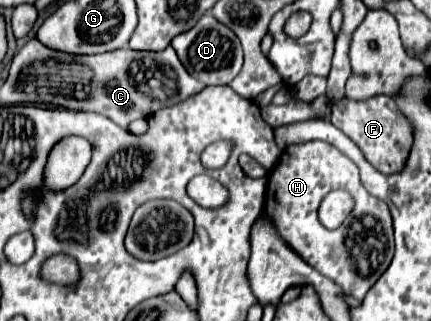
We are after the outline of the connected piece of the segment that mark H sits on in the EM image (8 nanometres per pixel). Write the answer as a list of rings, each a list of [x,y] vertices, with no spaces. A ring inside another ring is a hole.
[[[304,141],[304,143],[292,143],[284,149],[278,165],[272,169],[270,179],[268,179],[268,191],[266,191],[266,205],[264,211],[278,223],[276,227],[284,233],[284,239],[304,257],[308,265],[312,265],[318,273],[324,277],[332,279],[346,295],[352,295],[354,299],[364,299],[368,289],[380,279],[384,269],[390,265],[394,257],[394,229],[392,229],[392,217],[388,211],[388,205],[376,197],[372,197],[360,183],[358,167],[342,155],[334,145],[326,141]],[[336,189],[344,189],[352,195],[356,201],[354,209],[350,211],[348,219],[338,227],[328,231],[320,221],[318,221],[318,207],[322,199]]]

